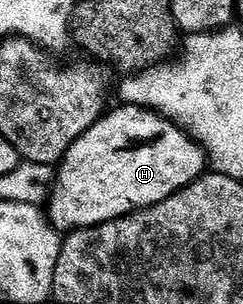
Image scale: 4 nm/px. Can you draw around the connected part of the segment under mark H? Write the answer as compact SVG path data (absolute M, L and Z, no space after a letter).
M120 107L106 111L59 162L53 193L47 196L47 219L62 234L155 206L206 171L205 151L178 124L147 108Z

